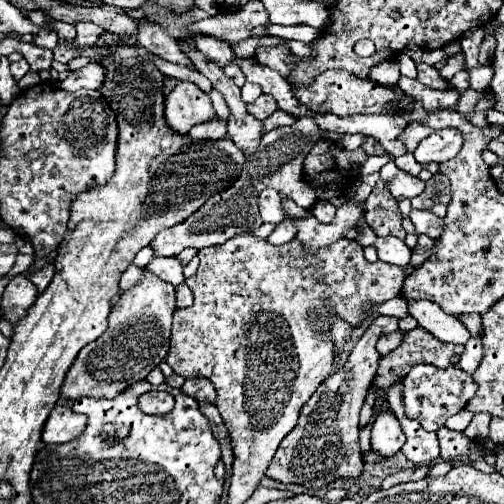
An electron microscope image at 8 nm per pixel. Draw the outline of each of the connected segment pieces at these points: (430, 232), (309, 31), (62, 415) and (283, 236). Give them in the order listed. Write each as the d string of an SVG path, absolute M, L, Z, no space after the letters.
M412 209L410 211L410 219L416 227L418 233L424 233L428 237L440 237L442 231L444 231L444 221L440 217L436 217L432 211L418 211L418 209Z
M268 23L264 25L268 33L272 35L278 35L278 37L284 37L284 39L298 39L302 43L310 44L310 41L314 41L318 37L318 29L310 27L310 25L292 25L292 27L282 27L282 25L274 25L274 23Z
M56 405L46 419L44 431L42 431L42 441L44 443L66 443L76 439L78 435L84 433L86 427L86 417L70 411L68 405Z
M286 217L284 223L280 223L280 225L272 231L272 241L268 241L268 243L272 243L272 245L280 245L278 241L288 243L288 241L294 239L294 235L296 235L296 227L294 227L294 225L288 221L288 217Z

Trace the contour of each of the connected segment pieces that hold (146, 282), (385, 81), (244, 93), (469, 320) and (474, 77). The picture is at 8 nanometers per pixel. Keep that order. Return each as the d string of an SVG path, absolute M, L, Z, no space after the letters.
M146 271L144 279L132 289L124 291L118 305L112 307L110 327L104 331L104 335L80 349L78 357L66 373L60 397L66 401L76 401L80 397L112 399L132 383L146 379L146 375L168 355L174 309L174 285L160 281Z
M396 59L384 61L384 63L376 65L376 67L372 67L372 71L370 71L370 79L380 83L380 85L396 87L398 77L400 77L400 69L398 69L398 61Z
M246 82L241 88L241 97L246 104L254 102L261 94L262 89L257 84Z
M462 315L459 317L459 319L470 331L472 337L481 337L483 332L483 325L479 315Z
M492 65L479 66L469 72L469 82L470 88L482 91L484 88L488 87L494 71Z

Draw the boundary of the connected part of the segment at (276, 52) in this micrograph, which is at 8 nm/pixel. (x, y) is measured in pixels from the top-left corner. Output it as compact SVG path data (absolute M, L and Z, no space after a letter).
M278 45L278 47L260 47L254 53L254 59L262 65L268 65L270 69L276 69L280 75L288 77L292 65L288 63L288 45Z

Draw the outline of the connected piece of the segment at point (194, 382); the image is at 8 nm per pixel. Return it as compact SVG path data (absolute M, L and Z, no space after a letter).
M196 377L196 379L186 379L184 385L180 387L182 393L188 393L192 399L196 401L216 401L216 389L212 387L212 383L208 383L208 379L204 377Z

